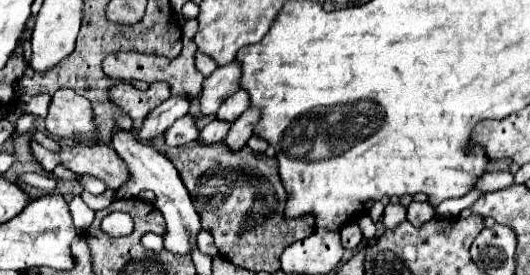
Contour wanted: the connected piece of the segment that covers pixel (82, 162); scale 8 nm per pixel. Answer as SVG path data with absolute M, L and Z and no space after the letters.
M34 137L30 139L30 149L40 167L50 173L56 165L64 165L68 171L76 175L94 175L104 181L110 189L118 189L126 183L126 163L122 163L120 155L106 145L60 145L60 151L52 153L42 147Z

